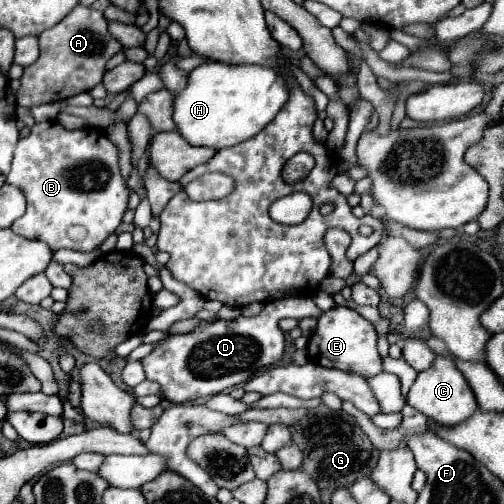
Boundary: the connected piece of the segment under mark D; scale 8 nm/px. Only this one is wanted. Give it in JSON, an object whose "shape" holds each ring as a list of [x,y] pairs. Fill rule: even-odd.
{"shape":[[[282,298],[268,302],[258,316],[246,318],[238,316],[236,320],[208,320],[198,324],[188,334],[168,336],[142,360],[146,380],[160,384],[160,392],[170,402],[190,402],[200,396],[208,398],[220,394],[226,388],[248,382],[256,370],[272,366],[282,358],[284,350],[278,350],[278,320],[282,318],[320,318],[322,310],[312,302],[312,298]]]}

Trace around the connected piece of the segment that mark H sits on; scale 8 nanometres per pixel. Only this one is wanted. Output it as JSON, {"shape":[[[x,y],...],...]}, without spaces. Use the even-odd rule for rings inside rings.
{"shape":[[[208,62],[194,68],[188,74],[188,82],[182,92],[174,92],[174,122],[180,136],[192,146],[206,146],[220,150],[222,146],[236,146],[256,136],[286,104],[288,88],[284,80],[264,66],[230,66],[220,62]]]}

